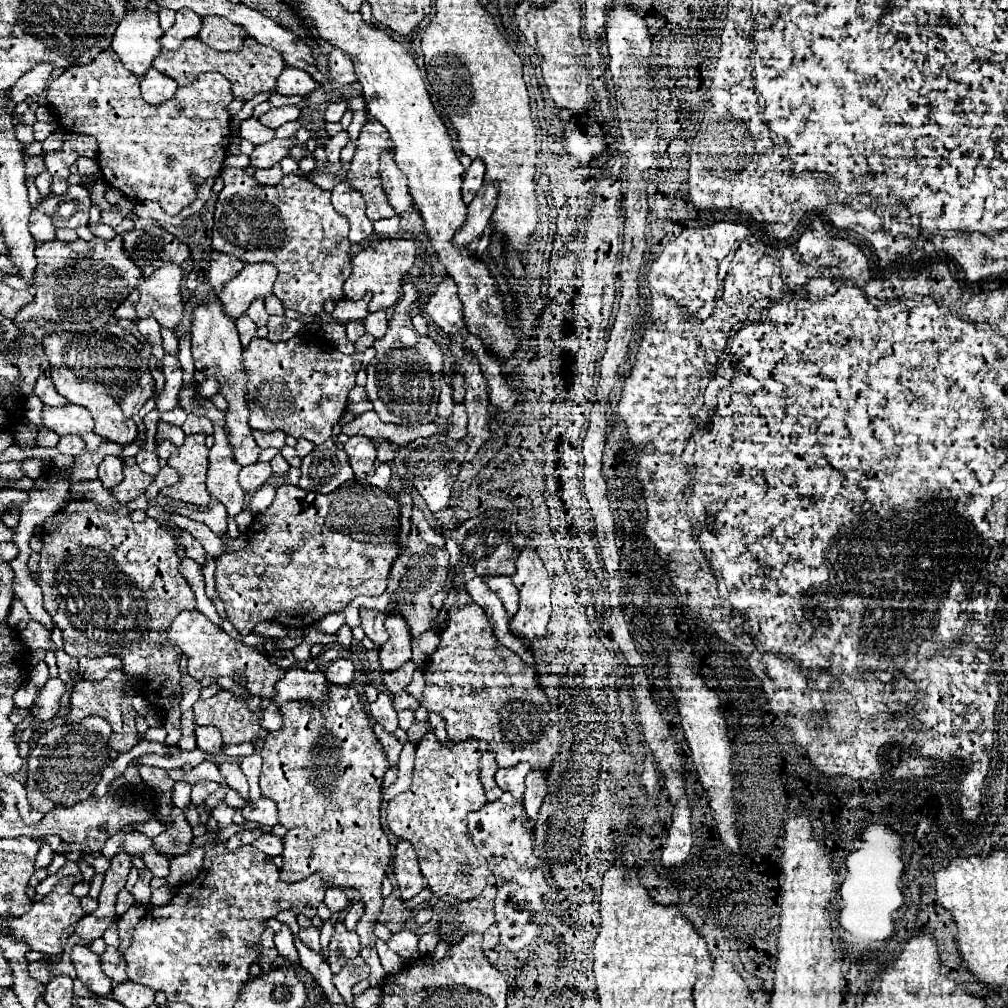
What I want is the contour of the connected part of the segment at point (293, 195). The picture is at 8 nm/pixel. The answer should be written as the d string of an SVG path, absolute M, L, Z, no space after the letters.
M224 167L222 171L224 189L218 193L218 203L214 211L212 247L220 253L234 255L244 263L272 263L278 267L278 277L274 281L274 295L282 299L286 309L296 309L306 317L316 317L324 311L326 301L344 299L344 281L352 271L350 263L350 223L340 215L330 203L330 191L320 189L302 175L284 175L274 187L256 183L240 167Z

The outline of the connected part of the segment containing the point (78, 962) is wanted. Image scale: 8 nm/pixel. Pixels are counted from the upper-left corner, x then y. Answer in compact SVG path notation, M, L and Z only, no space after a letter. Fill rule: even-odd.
M74 945L72 947L72 963L76 967L78 979L96 995L104 997L112 991L112 979L108 979L100 967L100 957L92 953L86 945Z

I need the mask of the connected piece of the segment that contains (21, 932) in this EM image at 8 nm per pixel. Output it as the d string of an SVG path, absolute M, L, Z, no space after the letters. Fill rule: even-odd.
M64 877L64 879L60 879L60 881L56 883L56 887L54 887L52 893L48 893L42 901L34 903L34 907L32 907L28 913L24 913L22 917L18 917L18 919L8 919L6 927L8 927L18 939L24 939L34 951L42 951L42 953L46 953L48 957L60 953L60 937L62 937L64 929L66 929L70 923L76 923L78 919L84 917L84 911L82 911L82 907L80 907L80 901L70 893L72 885L74 885L74 877Z

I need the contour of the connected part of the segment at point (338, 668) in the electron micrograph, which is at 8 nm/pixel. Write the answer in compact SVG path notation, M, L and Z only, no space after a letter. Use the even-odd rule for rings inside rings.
M336 659L326 669L328 681L334 685L350 685L354 679L354 663L350 659Z

